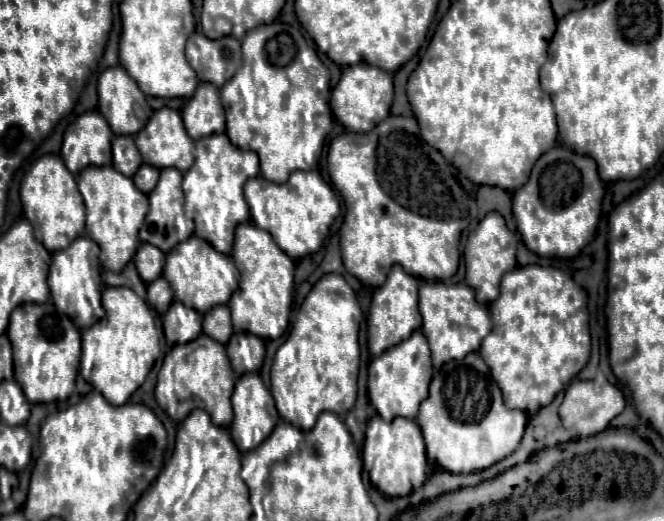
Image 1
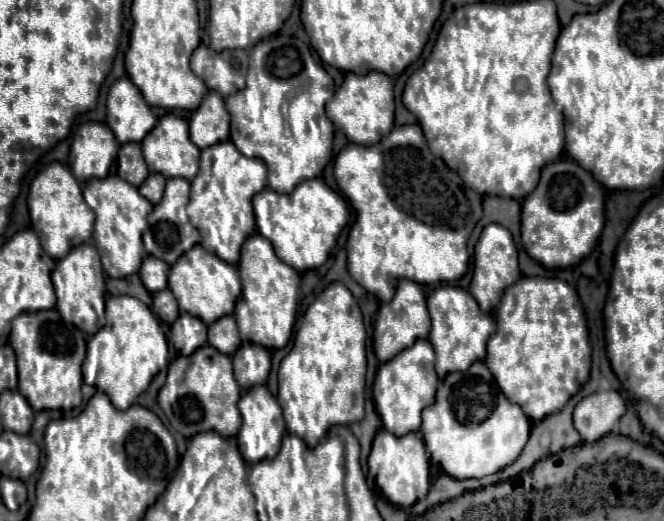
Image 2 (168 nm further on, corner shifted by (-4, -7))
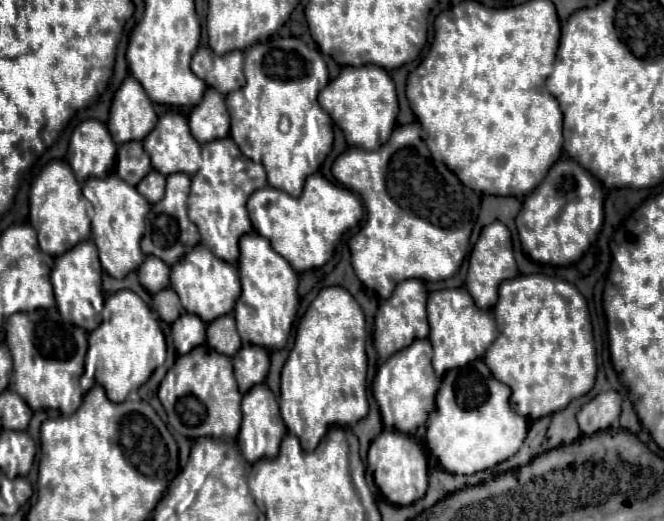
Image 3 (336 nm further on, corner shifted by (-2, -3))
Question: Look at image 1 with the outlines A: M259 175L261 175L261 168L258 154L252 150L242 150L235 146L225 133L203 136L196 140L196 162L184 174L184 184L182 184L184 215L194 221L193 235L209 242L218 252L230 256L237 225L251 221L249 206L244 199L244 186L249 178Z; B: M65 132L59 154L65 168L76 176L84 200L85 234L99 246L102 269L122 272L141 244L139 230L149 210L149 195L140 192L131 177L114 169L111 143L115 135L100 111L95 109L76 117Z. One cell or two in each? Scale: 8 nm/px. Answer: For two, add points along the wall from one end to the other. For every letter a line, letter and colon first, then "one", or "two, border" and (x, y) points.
A: one
B: two, border (112, 165), (88, 165), (77, 176)

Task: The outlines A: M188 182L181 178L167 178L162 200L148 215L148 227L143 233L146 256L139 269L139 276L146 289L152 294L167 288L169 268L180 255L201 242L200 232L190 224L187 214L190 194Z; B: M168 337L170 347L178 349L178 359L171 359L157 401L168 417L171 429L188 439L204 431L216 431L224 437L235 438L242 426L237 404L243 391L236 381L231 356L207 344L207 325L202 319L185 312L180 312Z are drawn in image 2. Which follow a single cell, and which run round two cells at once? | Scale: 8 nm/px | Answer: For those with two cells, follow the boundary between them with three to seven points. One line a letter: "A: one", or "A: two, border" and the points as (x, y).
A: two, border (146, 254), (153, 254), (171, 265)
B: two, border (206, 344), (204, 343), (197, 347), (187, 355), (178, 354)

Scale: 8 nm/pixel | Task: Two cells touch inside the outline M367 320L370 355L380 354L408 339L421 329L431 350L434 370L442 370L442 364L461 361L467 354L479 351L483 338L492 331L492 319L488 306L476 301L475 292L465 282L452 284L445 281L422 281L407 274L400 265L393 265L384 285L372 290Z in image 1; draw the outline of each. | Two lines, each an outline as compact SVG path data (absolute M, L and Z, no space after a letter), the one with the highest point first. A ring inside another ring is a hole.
M393 265L387 275L384 285L372 290L367 320L368 347L370 355L380 354L396 346L400 341L408 339L416 330L421 329L421 312L419 310L419 285L421 280L407 274L400 265Z
M422 281L419 285L419 310L421 331L431 350L434 370L442 370L442 364L461 361L467 354L479 351L483 338L492 331L492 319L488 306L476 301L475 292L465 282L452 284L445 281Z

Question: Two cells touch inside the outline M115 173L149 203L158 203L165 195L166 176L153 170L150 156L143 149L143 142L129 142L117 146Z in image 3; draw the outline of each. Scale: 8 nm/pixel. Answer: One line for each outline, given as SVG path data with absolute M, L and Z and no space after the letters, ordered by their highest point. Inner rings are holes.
M129 142L117 146L115 173L131 187L137 187L152 170L150 156L143 149L143 142Z
M152 170L149 175L146 175L142 182L138 183L135 189L138 193L145 197L149 203L158 203L165 195L166 176L162 173Z

